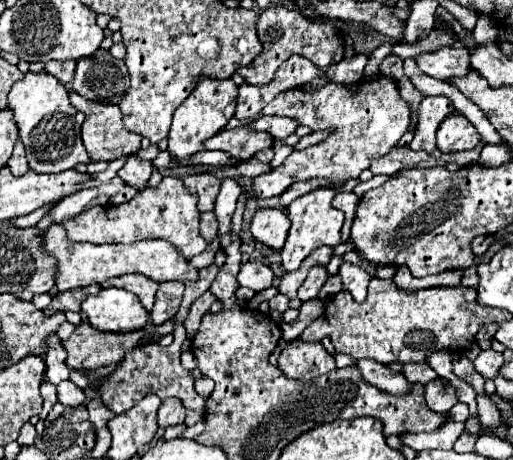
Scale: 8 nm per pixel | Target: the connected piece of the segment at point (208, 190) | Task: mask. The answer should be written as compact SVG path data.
M201 173L201 175L191 175L183 179L187 189L199 197L199 211L213 211L215 199L221 187L221 181L211 175L211 173Z

